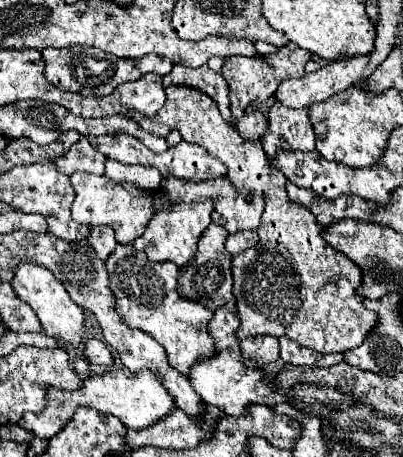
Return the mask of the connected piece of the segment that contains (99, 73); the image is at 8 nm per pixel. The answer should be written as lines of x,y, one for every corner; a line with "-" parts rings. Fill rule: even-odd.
79,45
63,47
63,49
43,49
41,53
45,59
45,77
49,83
53,83
57,89
91,95
91,97
109,95
117,85
127,83
127,81
137,81
139,77
147,73
167,75
173,69
173,63
167,61
167,57
147,55
135,61
127,61
127,59
119,59
115,55
103,53
95,47
79,47

